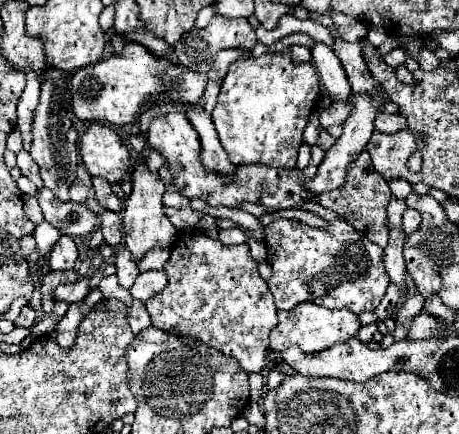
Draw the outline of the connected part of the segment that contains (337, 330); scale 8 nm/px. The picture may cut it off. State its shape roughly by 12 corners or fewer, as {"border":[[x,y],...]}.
{"border":[[314,303],[278,311],[270,349],[322,351],[360,329],[358,315]]}

